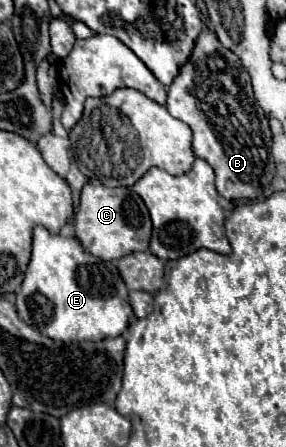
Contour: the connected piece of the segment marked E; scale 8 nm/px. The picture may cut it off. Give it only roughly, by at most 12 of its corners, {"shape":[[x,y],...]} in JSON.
{"shape":[[36,226],[16,312],[52,340],[120,336],[112,262]]}

